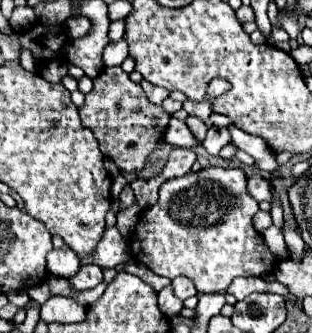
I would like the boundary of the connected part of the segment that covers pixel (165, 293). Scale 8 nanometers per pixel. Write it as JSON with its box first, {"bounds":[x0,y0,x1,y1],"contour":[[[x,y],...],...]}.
{"bounds":[159,286,183,316],"contour":[[[165,286],[161,292],[159,292],[159,308],[167,314],[167,316],[177,316],[183,308],[183,300],[179,300],[175,294],[173,294],[173,286]]]}

